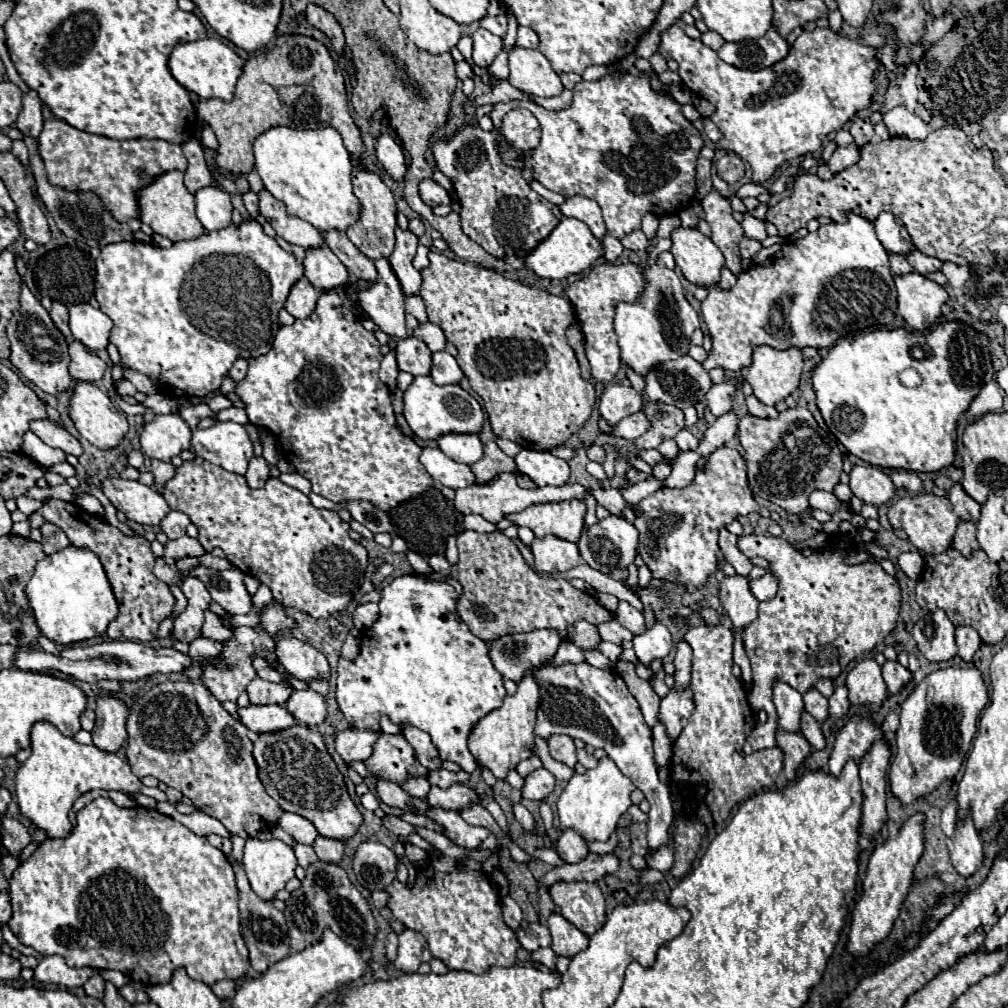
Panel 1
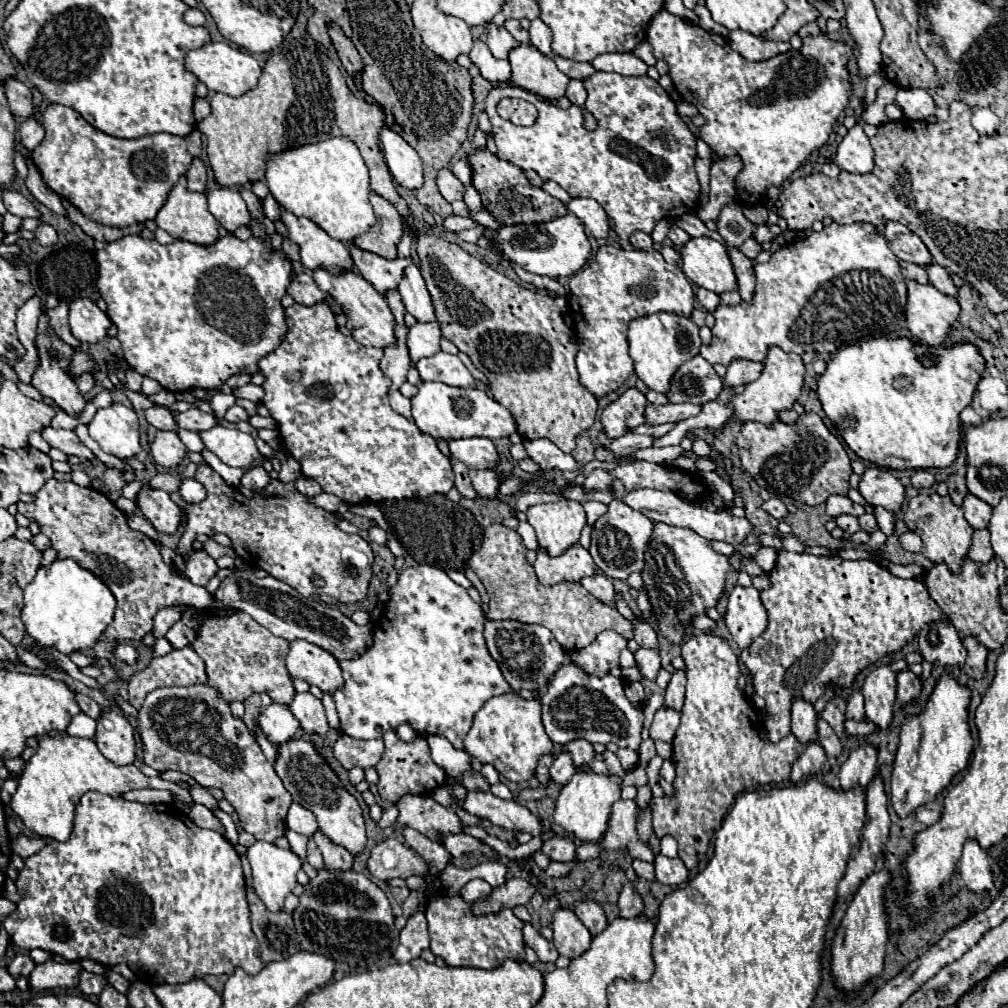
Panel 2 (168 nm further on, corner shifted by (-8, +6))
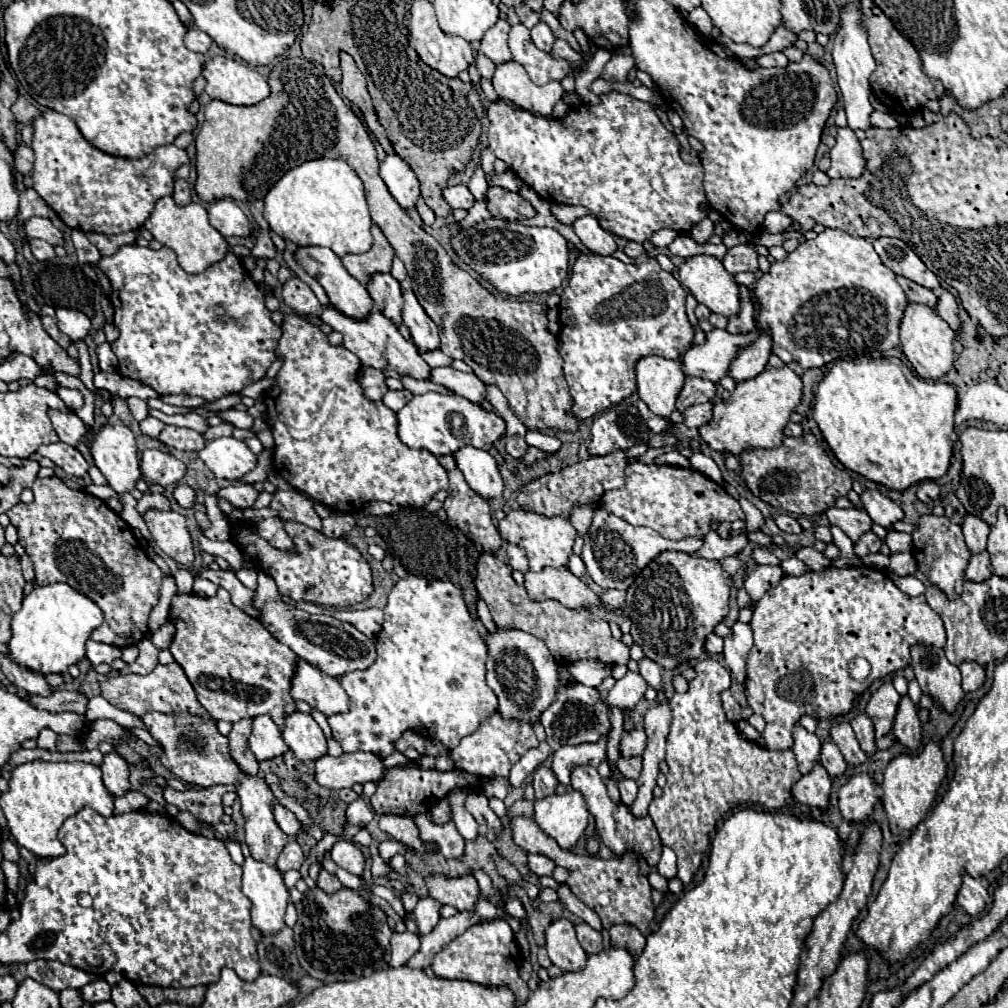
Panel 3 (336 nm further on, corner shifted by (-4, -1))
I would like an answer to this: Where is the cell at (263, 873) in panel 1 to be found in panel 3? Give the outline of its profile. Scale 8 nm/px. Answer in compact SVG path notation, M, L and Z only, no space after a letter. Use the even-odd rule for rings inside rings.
M246 857L242 869L242 893L252 901L252 925L264 935L278 933L284 927L284 911L288 905L282 871L254 857Z

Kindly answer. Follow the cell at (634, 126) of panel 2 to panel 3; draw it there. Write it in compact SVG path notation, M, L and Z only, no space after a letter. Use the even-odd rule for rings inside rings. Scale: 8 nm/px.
M610 91L600 95L598 105L578 105L568 111L566 117L540 117L520 109L504 99L492 101L486 109L488 113L488 147L498 159L502 159L526 185L530 185L540 197L550 197L548 201L564 205L584 205L592 213L600 215L600 225L636 243L644 243L658 229L674 229L686 233L696 225L706 213L700 205L706 201L702 177L704 171L698 163L688 165L680 157L680 143L672 131L668 131L658 119L650 103L638 101L630 95Z

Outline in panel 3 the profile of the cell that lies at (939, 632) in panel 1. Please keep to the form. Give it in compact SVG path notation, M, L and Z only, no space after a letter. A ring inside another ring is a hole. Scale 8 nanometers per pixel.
M914 645L910 649L912 655L912 669L922 691L930 693L946 711L954 711L958 701L964 697L962 691L962 677L960 669L952 665L944 649L932 645Z

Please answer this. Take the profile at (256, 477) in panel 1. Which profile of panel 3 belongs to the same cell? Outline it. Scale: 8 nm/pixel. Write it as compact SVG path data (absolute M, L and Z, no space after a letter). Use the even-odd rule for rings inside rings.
M234 483L230 487L224 487L218 491L220 497L224 497L226 501L230 501L234 507L238 509L246 509L246 507L252 507L256 497L258 497L258 491L254 489L254 485L248 485L248 483Z

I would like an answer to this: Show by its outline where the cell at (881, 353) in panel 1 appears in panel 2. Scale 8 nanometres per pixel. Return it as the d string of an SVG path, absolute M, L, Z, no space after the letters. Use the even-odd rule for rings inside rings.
M884 336L848 344L832 356L826 372L818 378L818 398L822 410L856 456L890 470L946 468L956 460L962 432L958 416L972 402L976 382L980 382L986 362L972 344L928 348L928 358L930 366L922 362L920 348L912 340L890 340Z

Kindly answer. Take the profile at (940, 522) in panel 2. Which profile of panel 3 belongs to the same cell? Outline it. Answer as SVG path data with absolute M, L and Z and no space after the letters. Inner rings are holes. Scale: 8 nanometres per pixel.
M922 515L918 519L918 527L912 533L912 553L918 563L918 569L928 577L932 585L938 585L948 599L956 599L962 593L964 583L964 569L970 559L970 549L964 543L964 535L960 525L948 521L948 517L936 517L936 515Z

